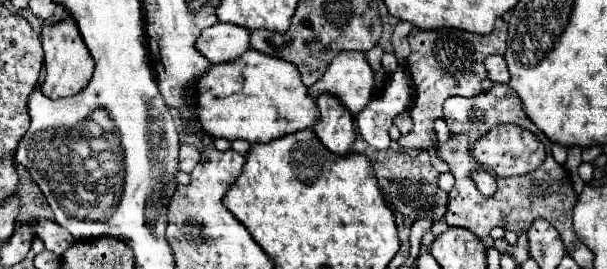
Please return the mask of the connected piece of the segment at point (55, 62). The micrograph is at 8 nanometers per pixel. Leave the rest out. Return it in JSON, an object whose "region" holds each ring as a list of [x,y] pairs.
{"region":[[[71,18],[55,24],[55,26],[43,26],[43,50],[45,50],[45,82],[41,84],[41,92],[51,98],[69,98],[79,94],[91,80],[95,62],[91,54],[87,52],[87,46],[79,38],[79,30],[75,28],[75,22]]]}

